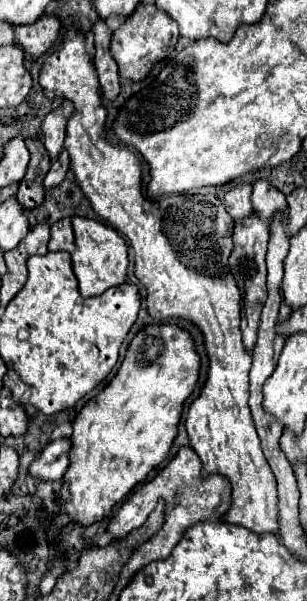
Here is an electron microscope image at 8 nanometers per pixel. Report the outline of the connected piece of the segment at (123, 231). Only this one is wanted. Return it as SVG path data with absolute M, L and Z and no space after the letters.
M74 23L66 35L62 45L46 57L40 69L40 85L48 99L64 97L74 103L74 115L68 119L64 149L70 155L70 167L76 175L76 181L82 193L90 199L94 213L110 223L132 247L134 251L134 275L146 287L146 307L148 313L156 321L168 321L172 317L180 317L192 321L202 333L206 343L206 353L210 359L208 379L202 387L200 397L190 405L186 431L190 437L190 447L202 461L202 477L222 475L232 485L232 505L222 515L224 523L242 525L254 533L274 533L278 535L278 493L276 493L276 477L260 449L258 433L254 429L250 407L248 407L248 371L250 371L250 355L242 345L240 333L240 299L242 293L236 287L234 277L230 277L228 257L232 253L232 225L234 219L226 213L224 205L218 197L210 193L194 193L194 195L164 195L164 197L144 197L142 195L142 165L138 157L122 145L114 145L106 135L106 109L100 99L100 85L96 77L96 69L86 51L84 33Z

